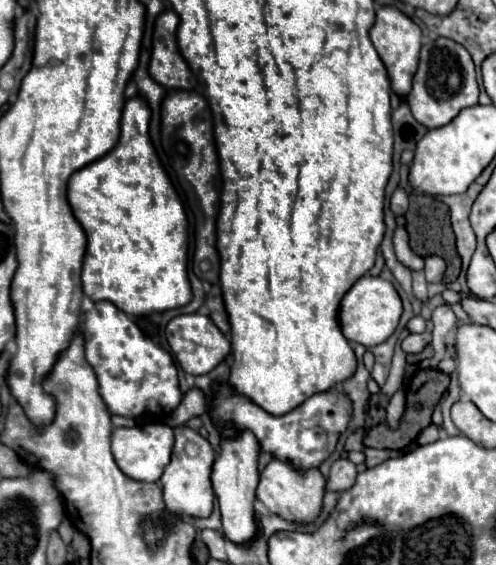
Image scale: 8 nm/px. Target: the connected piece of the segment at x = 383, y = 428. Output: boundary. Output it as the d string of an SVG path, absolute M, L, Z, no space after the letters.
M418 369L412 375L410 383L408 383L408 389L406 389L408 391L406 393L406 409L404 409L404 415L400 419L398 429L390 429L386 423L382 423L382 425L374 427L366 435L364 445L366 447L374 447L374 449L396 449L396 451L408 447L412 441L416 441L418 433L432 423L432 411L434 411L436 403L440 401L440 397L444 395L448 383L450 383L450 375L446 375L446 373L438 371L438 369Z

